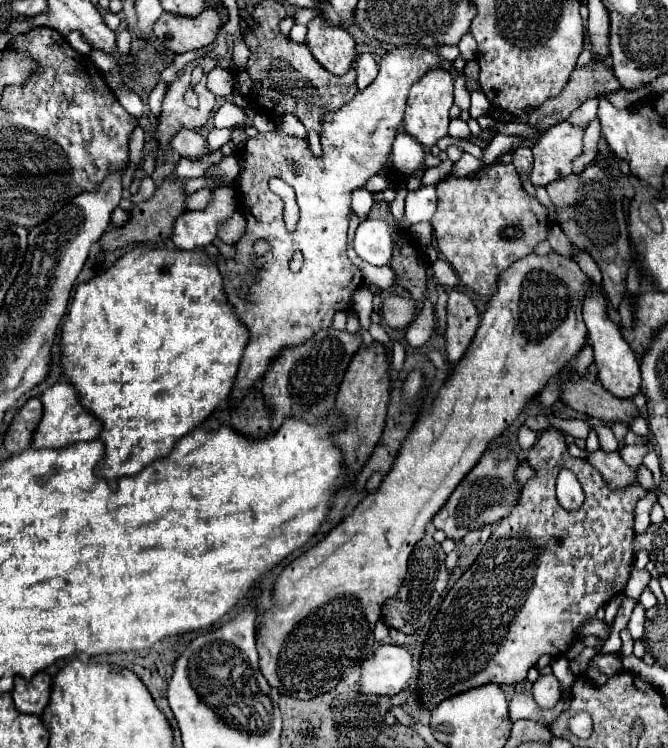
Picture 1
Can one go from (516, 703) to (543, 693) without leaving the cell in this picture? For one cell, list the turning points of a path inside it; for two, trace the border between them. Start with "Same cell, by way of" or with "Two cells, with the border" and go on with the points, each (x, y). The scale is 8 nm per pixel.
Two cells, with the border (532, 692), (537, 707), (539, 707), (541, 711), (550, 711), (551, 709), (554, 709), (557, 706), (557, 703), (559, 703), (559, 701), (563, 699)

